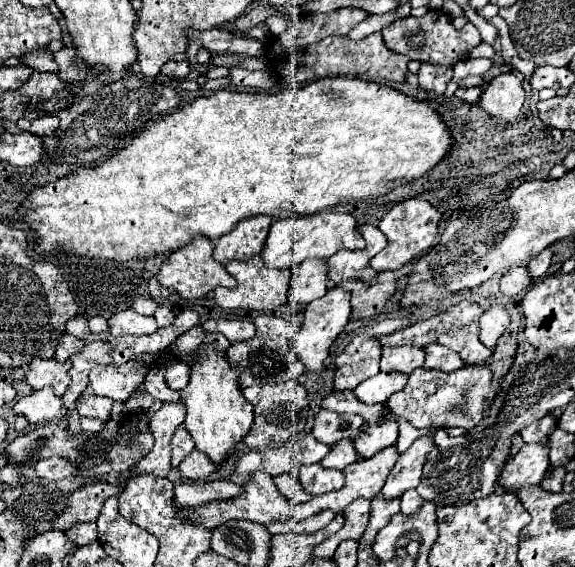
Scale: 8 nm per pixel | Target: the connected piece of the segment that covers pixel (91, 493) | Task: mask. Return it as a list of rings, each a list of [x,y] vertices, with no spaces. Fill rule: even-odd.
[[[99,483],[99,485],[87,485],[75,491],[69,499],[69,507],[55,519],[53,529],[69,529],[75,523],[87,523],[95,521],[101,513],[103,501],[107,497],[117,497],[123,493],[121,485],[111,485],[111,483]]]

